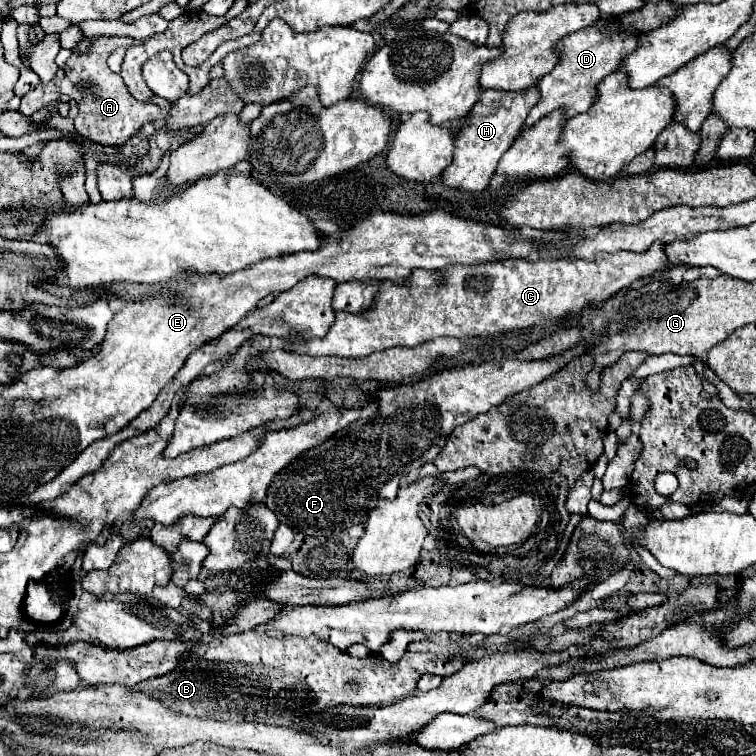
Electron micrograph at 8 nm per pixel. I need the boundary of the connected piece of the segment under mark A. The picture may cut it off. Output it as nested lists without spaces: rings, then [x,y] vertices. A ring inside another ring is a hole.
[[[125,36],[95,38],[93,44],[89,46],[89,52],[85,52],[85,54],[73,52],[71,54],[71,58],[67,60],[67,64],[63,66],[63,70],[57,74],[55,80],[51,80],[49,84],[41,84],[35,90],[31,90],[29,94],[25,94],[21,98],[19,112],[25,116],[31,116],[45,104],[59,100],[61,94],[67,94],[79,106],[79,114],[73,118],[73,128],[79,136],[83,136],[91,142],[97,142],[97,144],[123,146],[129,138],[133,138],[141,130],[141,126],[145,122],[165,120],[169,116],[169,108],[171,108],[171,104],[159,96],[155,96],[151,102],[137,102],[125,88],[125,82],[121,80],[121,76],[109,70],[107,58],[109,58],[111,50],[115,50],[119,46],[129,48],[131,44],[133,44],[133,38],[125,38]]]

